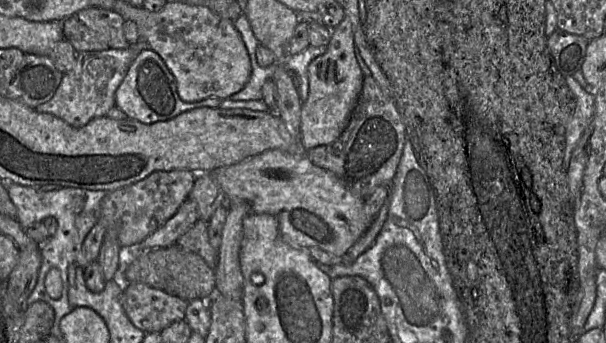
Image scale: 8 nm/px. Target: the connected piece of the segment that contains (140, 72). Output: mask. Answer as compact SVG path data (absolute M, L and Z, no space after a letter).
M151 49L136 52L123 81L115 92L115 106L121 109L129 119L145 124L170 120L195 108L218 108L221 101L216 97L193 103L183 101L178 94L175 77L163 59Z

